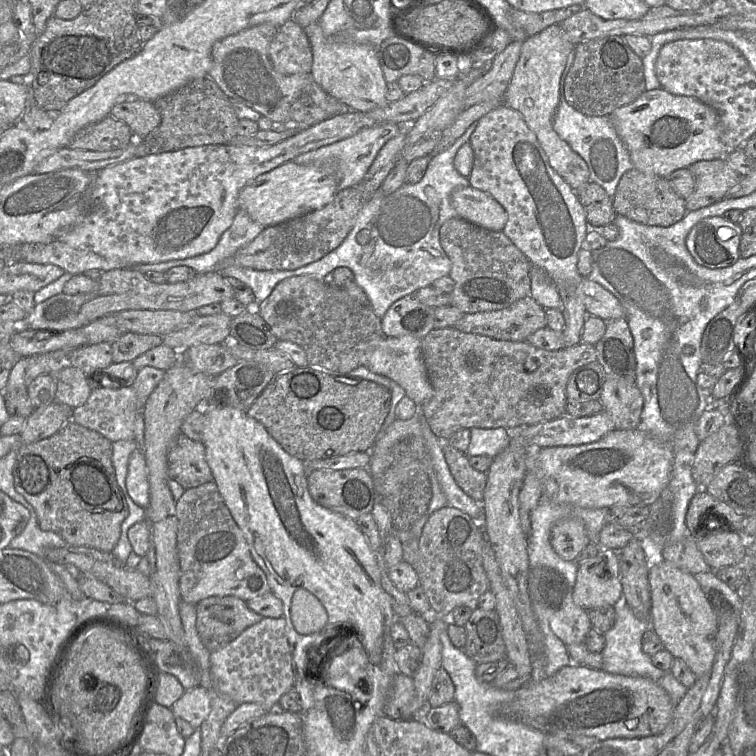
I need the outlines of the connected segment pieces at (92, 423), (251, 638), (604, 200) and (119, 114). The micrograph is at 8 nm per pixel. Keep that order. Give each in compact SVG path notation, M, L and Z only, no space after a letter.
M132 386L121 388L99 387L91 390L85 404L71 410L70 420L100 433L111 442L116 442L119 440L135 440L134 422L139 413L142 413L142 411L138 408L136 394Z
M284 617L262 618L230 643L210 652L210 673L213 688L238 706L257 703L267 711L277 709L281 696L294 687L292 657Z
M588 182L577 190L573 190L585 209L586 219L590 228L603 227L613 223L617 213L612 198L594 182Z
M142 99L117 103L111 109L110 116L128 125L136 139L147 136L161 123L161 115L155 104Z

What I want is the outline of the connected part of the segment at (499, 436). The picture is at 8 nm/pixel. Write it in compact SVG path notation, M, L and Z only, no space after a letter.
M471 428L470 443L465 453L470 456L487 456L494 458L504 451L509 443L509 429L505 428Z

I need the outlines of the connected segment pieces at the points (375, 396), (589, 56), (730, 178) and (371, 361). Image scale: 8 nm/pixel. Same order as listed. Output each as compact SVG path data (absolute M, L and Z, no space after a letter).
M307 365L277 374L257 397L247 414L259 421L274 440L302 462L344 456L352 452L370 452L389 413L391 395L374 381L351 375L337 375Z
M608 36L582 42L574 48L573 64L565 77L566 102L587 116L608 116L616 108L638 99L645 91L642 59L626 44L623 36Z
M725 158L699 161L689 167L695 179L693 193L685 199L687 211L695 211L727 199L728 193L739 184L742 176Z
M385 336L366 352L367 369L375 374L385 376L399 384L418 407L422 407L433 396L433 388L423 361L421 340L413 336Z

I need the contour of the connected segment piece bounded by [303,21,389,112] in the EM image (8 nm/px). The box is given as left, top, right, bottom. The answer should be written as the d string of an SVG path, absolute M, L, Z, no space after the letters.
M318 21L309 24L303 30L312 49L312 81L324 92L342 102L350 110L360 112L367 112L389 103L386 98L387 82L376 49L368 44L342 42L328 38L324 35Z

